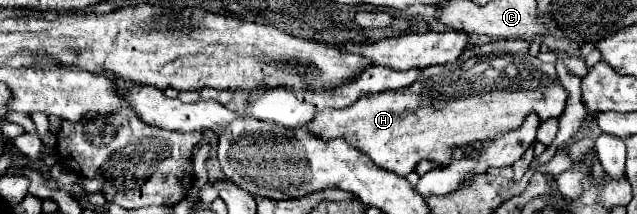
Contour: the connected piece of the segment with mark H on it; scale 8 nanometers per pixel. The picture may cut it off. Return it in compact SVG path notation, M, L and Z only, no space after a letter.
M522 38L472 46L456 62L420 70L420 78L404 90L368 94L368 98L358 98L344 110L322 110L306 128L312 130L316 138L344 138L350 146L356 146L356 150L368 154L380 168L386 168L398 176L408 176L422 160L450 164L454 144L496 138L518 128L528 112L536 112L540 120L560 116L564 112L566 92L558 80L556 68L530 56L528 46L530 44Z

